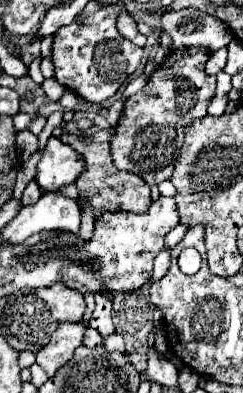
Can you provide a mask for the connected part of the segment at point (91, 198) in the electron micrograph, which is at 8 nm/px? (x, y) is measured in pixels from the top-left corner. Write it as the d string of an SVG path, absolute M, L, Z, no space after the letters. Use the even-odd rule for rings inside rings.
M110 127L110 129L100 129L98 133L94 135L86 135L84 139L78 139L74 135L68 135L64 133L60 139L64 139L66 143L70 143L74 149L78 151L84 151L84 159L86 159L86 171L82 173L82 177L78 177L76 181L76 187L80 191L80 197L78 197L78 203L82 205L84 201L88 201L92 213L94 213L94 219L100 219L100 215L104 211L132 211L132 213L146 213L146 209L152 205L152 199L150 199L150 187L148 183L134 175L134 173L128 173L128 171L118 171L112 163L112 155L110 155L110 139L114 139L114 133L116 129Z

